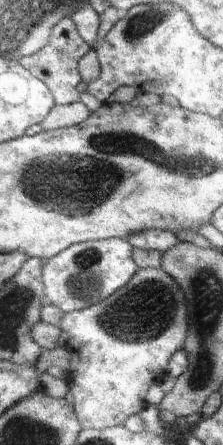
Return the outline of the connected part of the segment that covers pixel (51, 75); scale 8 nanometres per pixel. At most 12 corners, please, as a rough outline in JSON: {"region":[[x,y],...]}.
{"region":[[71,18],[46,48],[20,64],[48,86],[55,105],[81,101],[77,63],[92,48]]}

